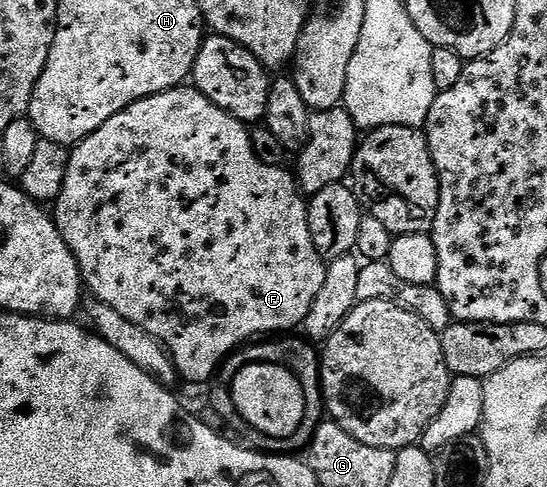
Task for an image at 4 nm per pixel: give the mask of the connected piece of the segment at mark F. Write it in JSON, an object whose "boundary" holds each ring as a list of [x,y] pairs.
{"boundary":[[[181,85],[173,91],[151,95],[122,109],[122,113],[110,117],[106,125],[90,133],[90,137],[75,144],[68,156],[66,181],[62,185],[62,193],[54,201],[55,207],[56,227],[78,261],[83,286],[92,290],[89,292],[95,299],[110,305],[110,309],[122,313],[126,321],[134,321],[138,329],[157,339],[171,355],[179,378],[184,381],[208,383],[216,366],[249,341],[288,333],[291,327],[299,328],[306,313],[310,313],[310,305],[314,305],[314,297],[318,297],[318,289],[322,289],[322,281],[326,281],[328,263],[318,249],[314,249],[308,224],[308,205],[295,174],[284,167],[262,165],[262,161],[254,157],[249,128],[230,117],[230,113],[218,109],[218,105],[202,97],[202,93],[191,85]]]}

